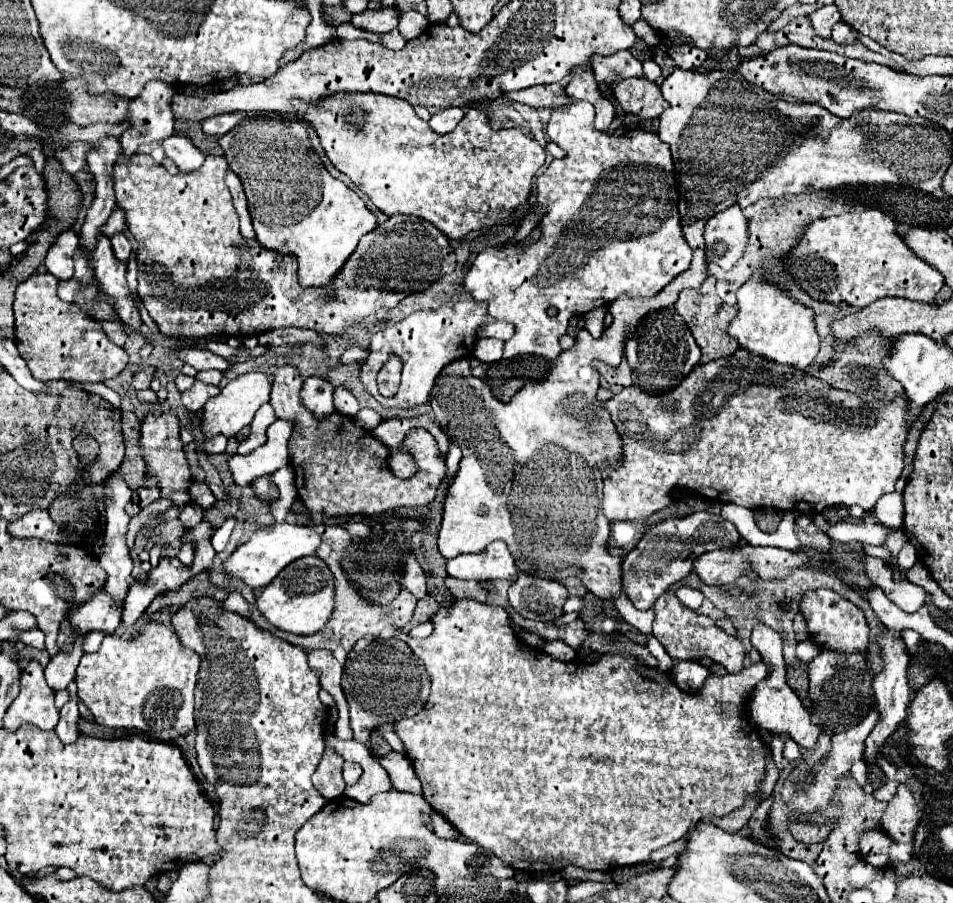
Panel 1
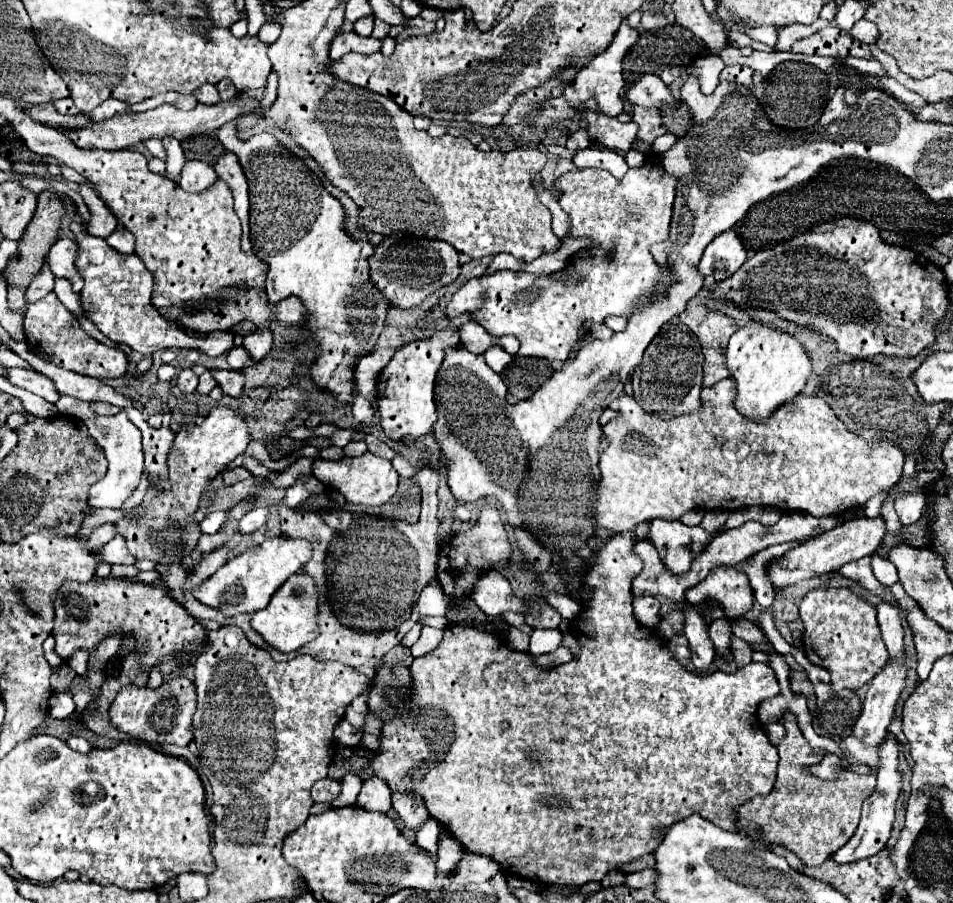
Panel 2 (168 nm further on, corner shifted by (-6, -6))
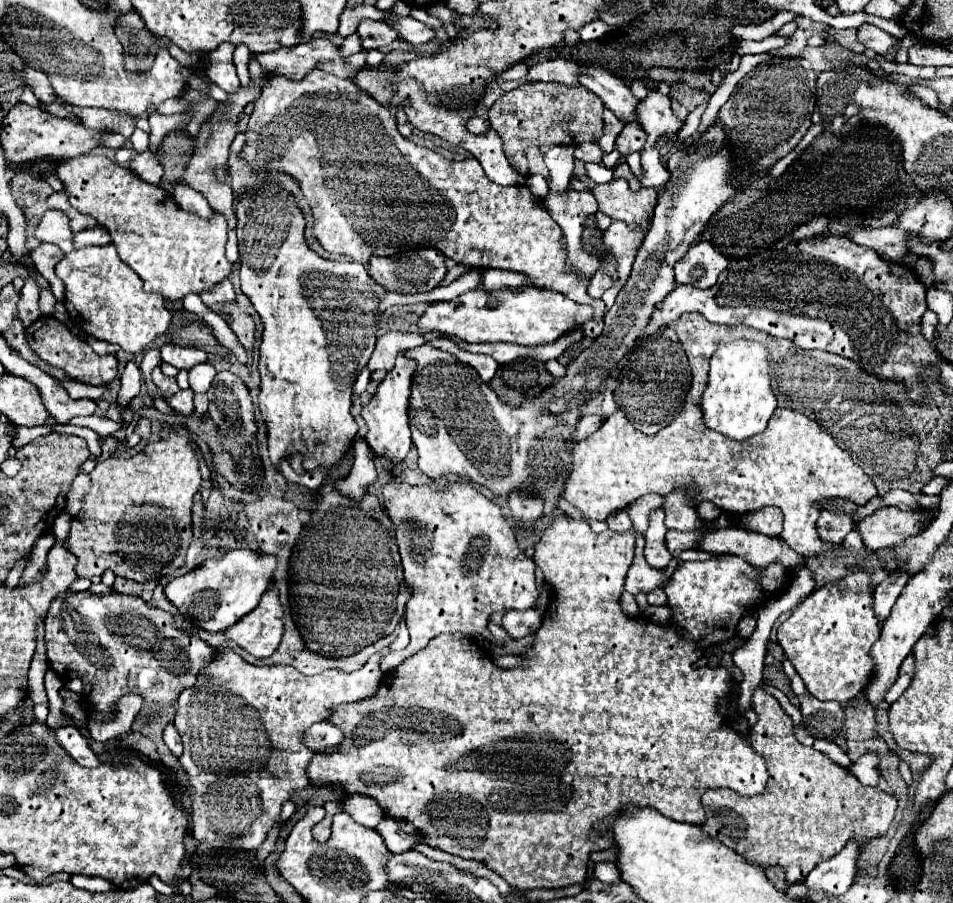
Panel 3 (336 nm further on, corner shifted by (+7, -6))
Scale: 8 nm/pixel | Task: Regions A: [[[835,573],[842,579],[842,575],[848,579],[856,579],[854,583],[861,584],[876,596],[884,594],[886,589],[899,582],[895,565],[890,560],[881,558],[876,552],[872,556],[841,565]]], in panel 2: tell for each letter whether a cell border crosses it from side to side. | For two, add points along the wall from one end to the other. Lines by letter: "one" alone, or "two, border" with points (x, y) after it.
A: two, border (871, 556), (871, 570), (885, 589)

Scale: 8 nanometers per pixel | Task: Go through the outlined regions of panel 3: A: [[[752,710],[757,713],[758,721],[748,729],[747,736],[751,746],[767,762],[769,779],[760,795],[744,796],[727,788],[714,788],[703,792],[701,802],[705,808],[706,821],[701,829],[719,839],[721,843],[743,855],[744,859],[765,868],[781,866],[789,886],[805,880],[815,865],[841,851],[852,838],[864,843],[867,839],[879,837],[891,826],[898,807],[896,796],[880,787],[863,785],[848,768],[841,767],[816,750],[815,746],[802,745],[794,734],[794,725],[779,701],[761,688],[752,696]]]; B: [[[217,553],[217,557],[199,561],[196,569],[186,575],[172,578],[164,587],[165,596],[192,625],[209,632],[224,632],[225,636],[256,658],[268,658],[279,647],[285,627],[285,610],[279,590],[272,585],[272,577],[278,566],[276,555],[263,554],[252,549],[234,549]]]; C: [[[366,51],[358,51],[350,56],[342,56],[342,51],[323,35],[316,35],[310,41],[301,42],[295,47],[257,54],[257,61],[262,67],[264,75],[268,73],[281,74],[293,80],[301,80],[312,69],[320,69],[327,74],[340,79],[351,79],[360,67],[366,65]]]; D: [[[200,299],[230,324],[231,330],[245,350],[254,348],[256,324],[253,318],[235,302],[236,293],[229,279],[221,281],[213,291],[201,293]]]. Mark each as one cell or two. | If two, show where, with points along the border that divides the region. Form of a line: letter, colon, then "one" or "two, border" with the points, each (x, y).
A: one
B: two, border (271, 583), (262, 593), (254, 608), (231, 624), (224, 632)
C: one
D: two, border (234, 302), (228, 303), (223, 307), (223, 310), (229, 315), (229, 322)

